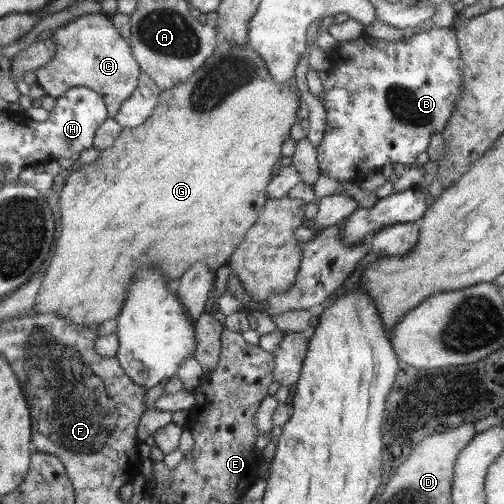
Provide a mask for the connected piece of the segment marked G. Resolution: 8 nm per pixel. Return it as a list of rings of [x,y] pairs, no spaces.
[[[226,41],[219,43],[214,49],[214,53],[206,59],[202,68],[194,72],[188,80],[161,91],[158,104],[140,126],[123,127],[116,136],[114,144],[100,150],[100,156],[94,162],[84,164],[82,169],[68,175],[61,194],[58,196],[62,221],[62,231],[58,242],[56,242],[58,250],[54,250],[54,256],[52,256],[50,268],[48,268],[48,276],[44,276],[41,283],[33,315],[57,314],[59,318],[68,319],[78,326],[90,327],[92,331],[97,332],[98,326],[104,320],[116,320],[119,316],[126,293],[128,293],[126,286],[130,286],[130,278],[134,278],[134,270],[138,270],[140,266],[156,264],[160,271],[164,272],[163,276],[165,276],[167,284],[175,286],[196,262],[204,262],[214,271],[227,265],[230,256],[243,242],[248,229],[254,225],[266,204],[266,188],[272,180],[272,168],[283,156],[280,148],[284,141],[290,138],[290,128],[298,122],[298,114],[296,115],[296,112],[299,111],[298,98],[301,96],[296,84],[276,83],[272,73],[264,65],[264,59],[250,45],[236,45]]]

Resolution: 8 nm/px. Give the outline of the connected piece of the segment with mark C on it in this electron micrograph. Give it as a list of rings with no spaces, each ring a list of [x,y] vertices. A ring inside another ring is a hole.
[[[86,13],[46,35],[56,41],[56,50],[54,56],[34,72],[37,85],[45,94],[56,99],[76,87],[95,90],[104,99],[109,117],[114,119],[120,106],[136,90],[141,68],[131,46],[120,36],[112,19],[102,13]]]

